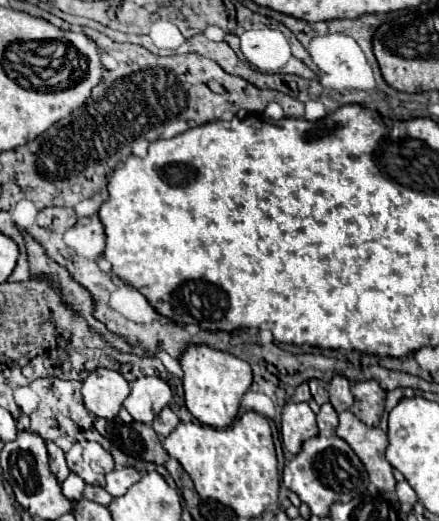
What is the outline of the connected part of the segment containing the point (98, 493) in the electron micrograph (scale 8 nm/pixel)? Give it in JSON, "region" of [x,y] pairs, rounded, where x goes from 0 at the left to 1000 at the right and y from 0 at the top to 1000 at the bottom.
{"region":[[[194,931],[189,954],[203,958],[203,962],[216,962],[216,965],[230,965],[230,969],[248,969],[253,958],[257,958],[257,954],[253,954],[235,935],[226,935],[226,931]]]}

